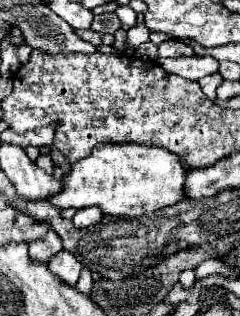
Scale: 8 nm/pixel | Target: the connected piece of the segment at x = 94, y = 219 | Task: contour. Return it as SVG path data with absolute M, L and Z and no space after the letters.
M97 206L77 210L77 214L73 216L73 226L77 226L77 228L87 228L87 226L91 226L91 224L97 224L97 222L101 220L101 216L103 216L103 212L101 212Z

